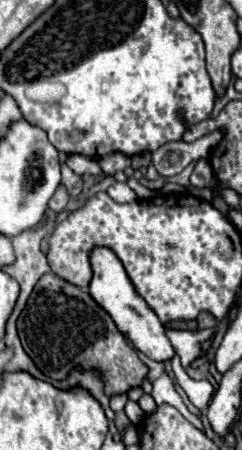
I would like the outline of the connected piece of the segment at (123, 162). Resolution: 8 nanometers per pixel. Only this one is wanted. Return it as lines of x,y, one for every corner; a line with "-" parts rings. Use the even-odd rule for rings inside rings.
110,153
108,157
100,159
100,167
102,167
102,171
108,173
108,175
112,175
112,173
116,173
116,171
122,171
122,169
126,169
128,165
130,165
130,159
128,159
126,155
122,155
122,153

